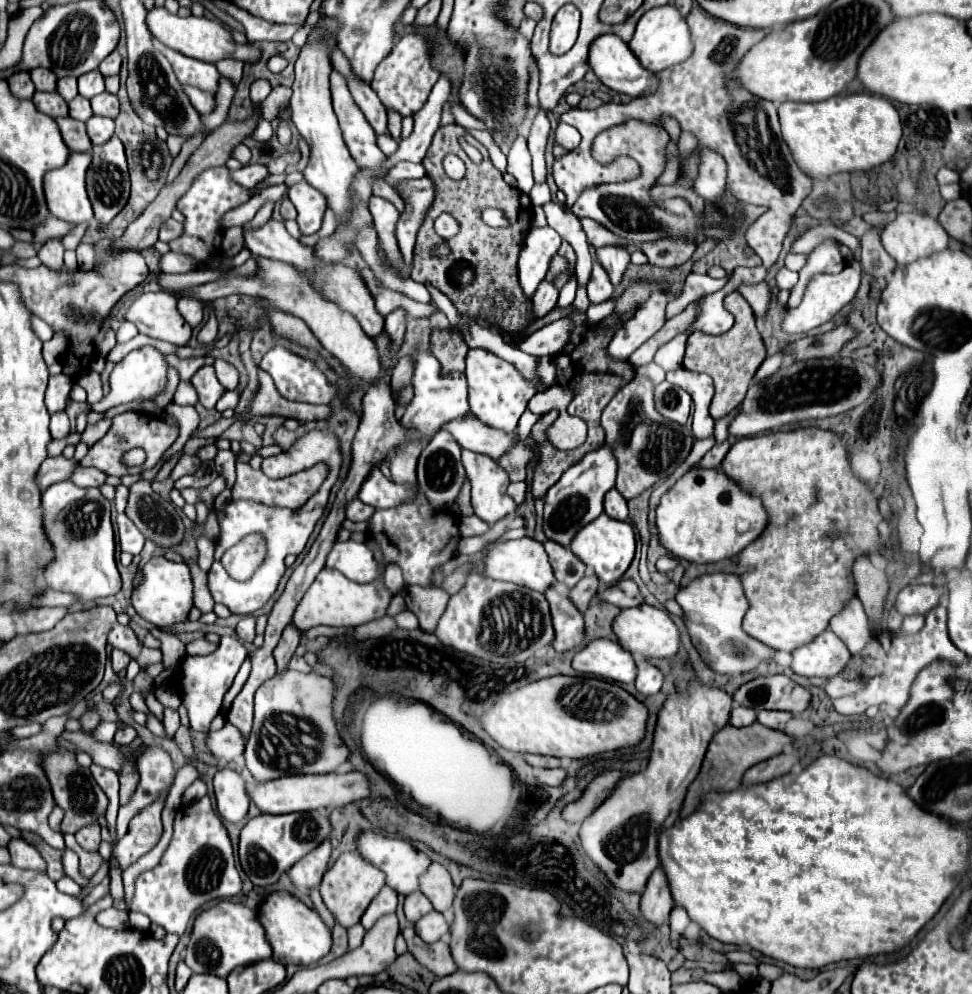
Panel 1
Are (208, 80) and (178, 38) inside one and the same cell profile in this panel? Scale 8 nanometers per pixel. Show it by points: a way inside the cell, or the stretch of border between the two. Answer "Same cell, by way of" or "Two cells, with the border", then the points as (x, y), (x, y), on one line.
Two cells, with the border (155, 38), (170, 47), (170, 49), (179, 51), (186, 57), (216, 64)

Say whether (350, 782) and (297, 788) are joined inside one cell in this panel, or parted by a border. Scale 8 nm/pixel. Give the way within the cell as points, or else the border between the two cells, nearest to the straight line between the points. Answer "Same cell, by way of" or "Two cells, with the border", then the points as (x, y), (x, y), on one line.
Same cell, by way of (323, 784)

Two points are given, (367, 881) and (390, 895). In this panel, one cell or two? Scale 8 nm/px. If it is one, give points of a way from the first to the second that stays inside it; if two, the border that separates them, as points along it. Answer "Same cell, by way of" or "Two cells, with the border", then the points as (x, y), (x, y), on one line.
Two cells, with the border (360, 923), (368, 905), (370, 905), (372, 899), (374, 899), (385, 884)

